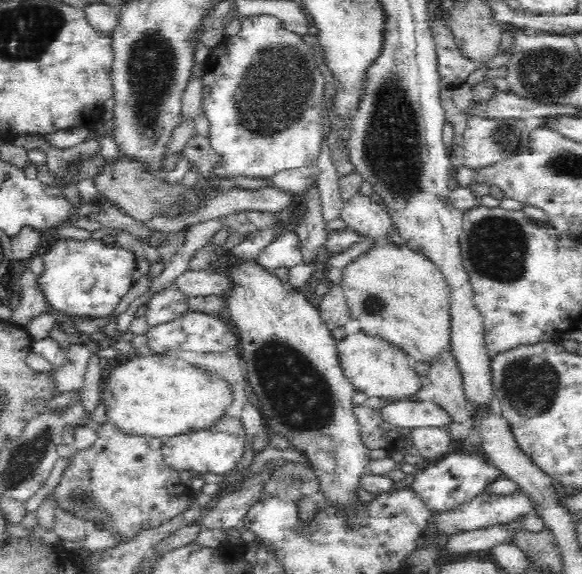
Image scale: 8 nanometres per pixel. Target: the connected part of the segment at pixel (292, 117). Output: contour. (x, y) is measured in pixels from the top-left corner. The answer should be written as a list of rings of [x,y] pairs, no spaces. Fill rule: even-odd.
[[[271,16],[241,18],[240,31],[225,37],[212,49],[207,50],[208,60],[203,68],[203,114],[208,121],[208,140],[218,154],[211,175],[246,176],[266,178],[276,171],[290,170],[316,164],[322,147],[322,80],[316,70],[316,51],[308,48],[299,37],[281,27]]]

